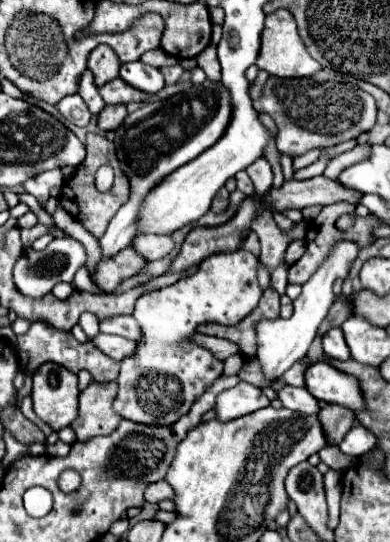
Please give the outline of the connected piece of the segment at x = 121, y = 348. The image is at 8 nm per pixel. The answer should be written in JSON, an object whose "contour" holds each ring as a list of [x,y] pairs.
{"contour":[[[98,333],[98,335],[92,337],[90,341],[92,341],[102,353],[110,355],[110,357],[116,359],[116,361],[132,355],[134,349],[136,349],[136,345],[134,345],[130,339],[120,339],[118,335],[108,335],[108,333]]]}

